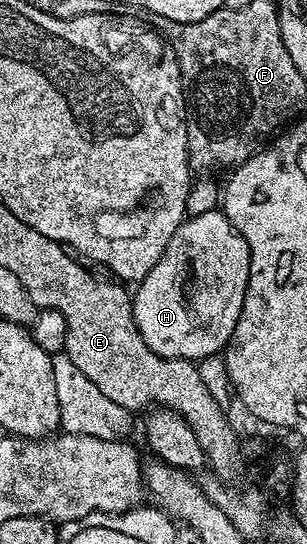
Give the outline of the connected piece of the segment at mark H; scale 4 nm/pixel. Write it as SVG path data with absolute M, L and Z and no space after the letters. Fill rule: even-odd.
M218 208L210 209L207 213L196 213L188 216L183 224L177 227L173 239L169 239L169 247L161 255L161 259L157 259L153 271L149 271L149 275L145 275L145 279L138 282L136 289L139 290L134 290L133 313L135 315L135 322L137 323L137 331L141 335L141 339L145 339L145 343L149 343L149 347L153 347L153 351L157 351L157 355L161 355L162 357L185 359L186 361L198 363L205 357L214 357L222 354L227 348L233 331L237 327L237 319L241 319L241 307L245 303L245 287L249 287L250 258L249 243L245 243L245 239L236 231L233 223L229 223L229 219Z

